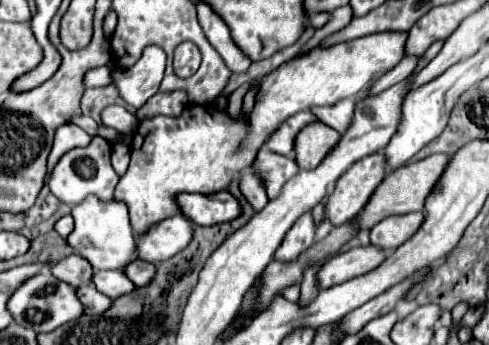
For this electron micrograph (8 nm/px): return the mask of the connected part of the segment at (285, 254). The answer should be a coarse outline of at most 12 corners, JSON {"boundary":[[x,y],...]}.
{"boundary":[[306,212],[288,230],[278,262],[294,262],[314,244],[314,220]]}

